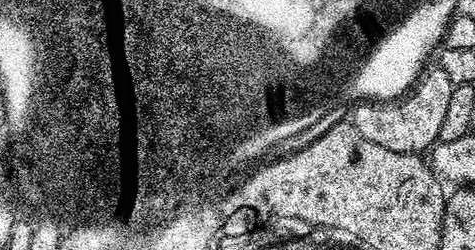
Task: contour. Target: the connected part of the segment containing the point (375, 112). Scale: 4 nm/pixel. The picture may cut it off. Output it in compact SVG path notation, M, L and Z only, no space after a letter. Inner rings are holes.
M435 64L424 69L415 85L402 98L390 102L364 100L350 111L349 121L352 126L357 128L357 132L361 132L361 136L365 136L365 140L373 140L373 144L381 144L381 148L389 148L389 152L422 155L424 152L430 151L431 147L439 141L441 123L446 107L449 105L449 96L453 96L455 88L455 85L449 80L449 76L445 76L445 72L441 72L438 64Z

